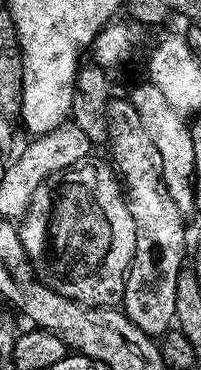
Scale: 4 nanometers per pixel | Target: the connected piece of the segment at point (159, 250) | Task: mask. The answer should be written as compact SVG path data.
M113 99L108 105L108 139L112 146L110 163L122 185L124 199L128 201L130 218L134 218L136 245L134 254L136 268L130 265L128 273L132 280L126 278L124 287L128 290L128 304L123 312L147 336L163 337L173 327L176 319L174 294L176 283L184 265L184 224L185 217L180 215L170 190L162 178L162 154L150 138L143 118L132 105L131 99Z

